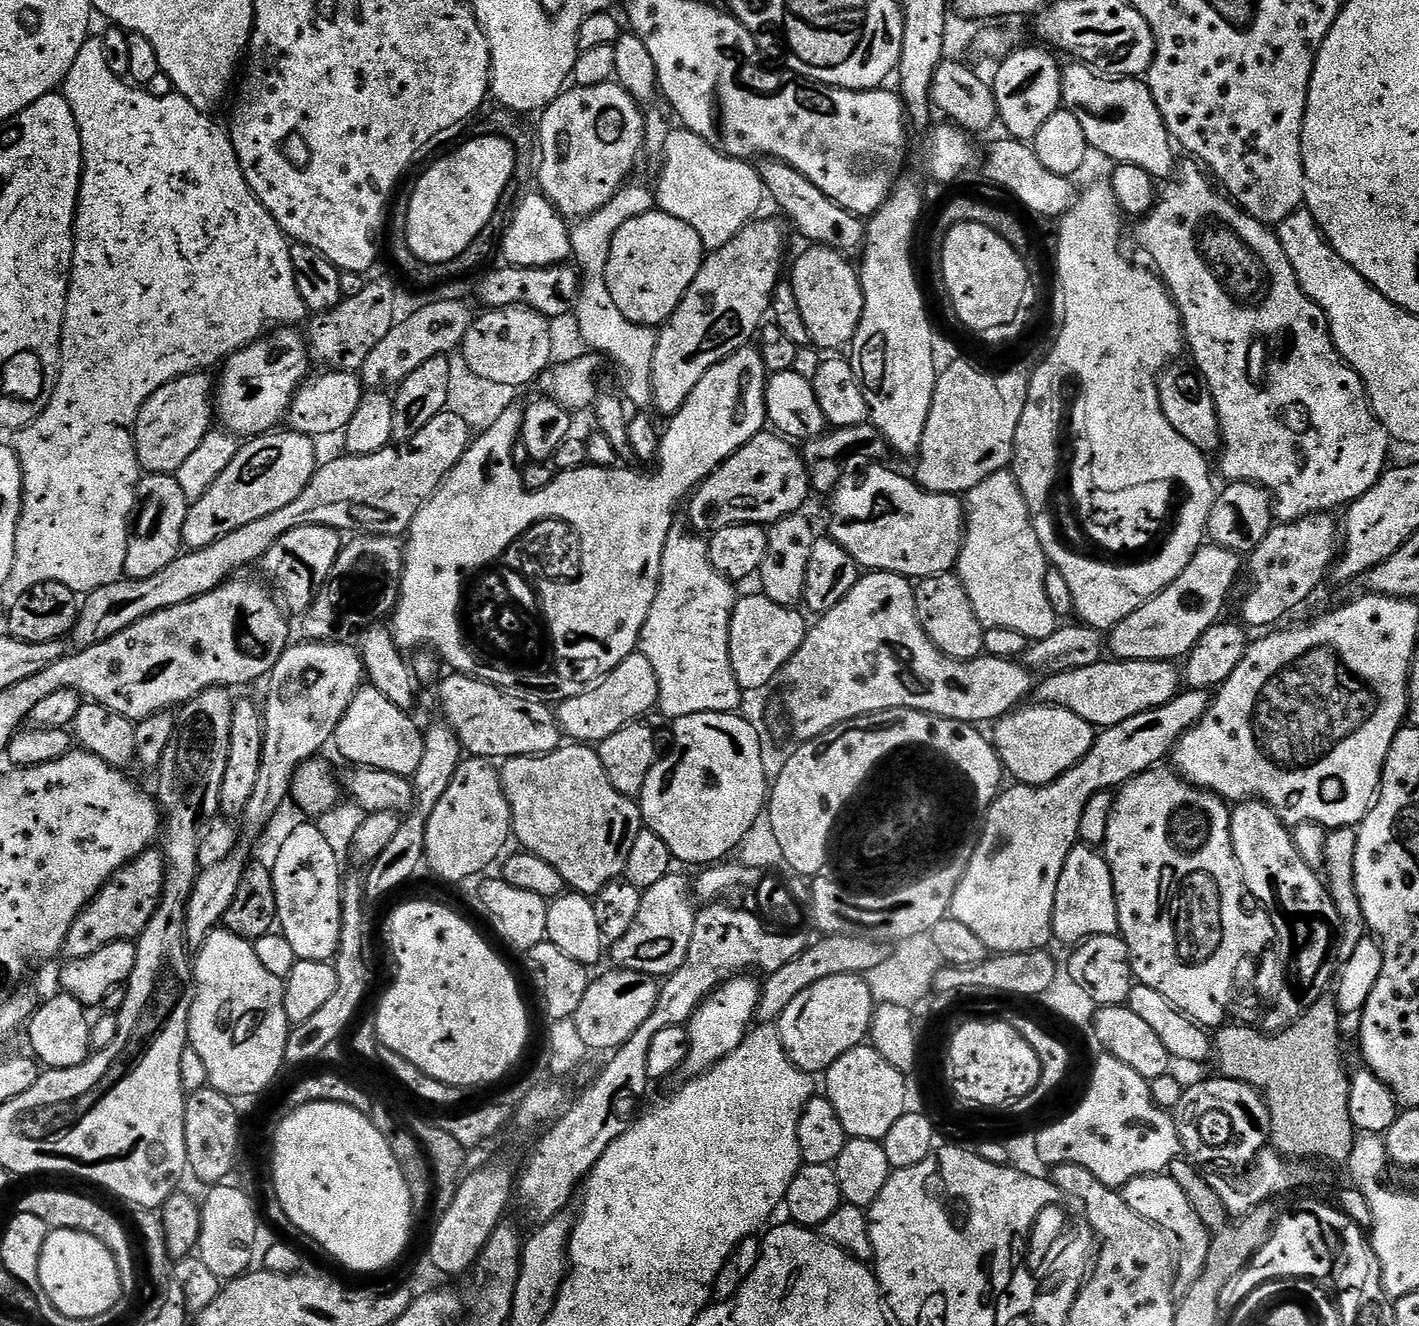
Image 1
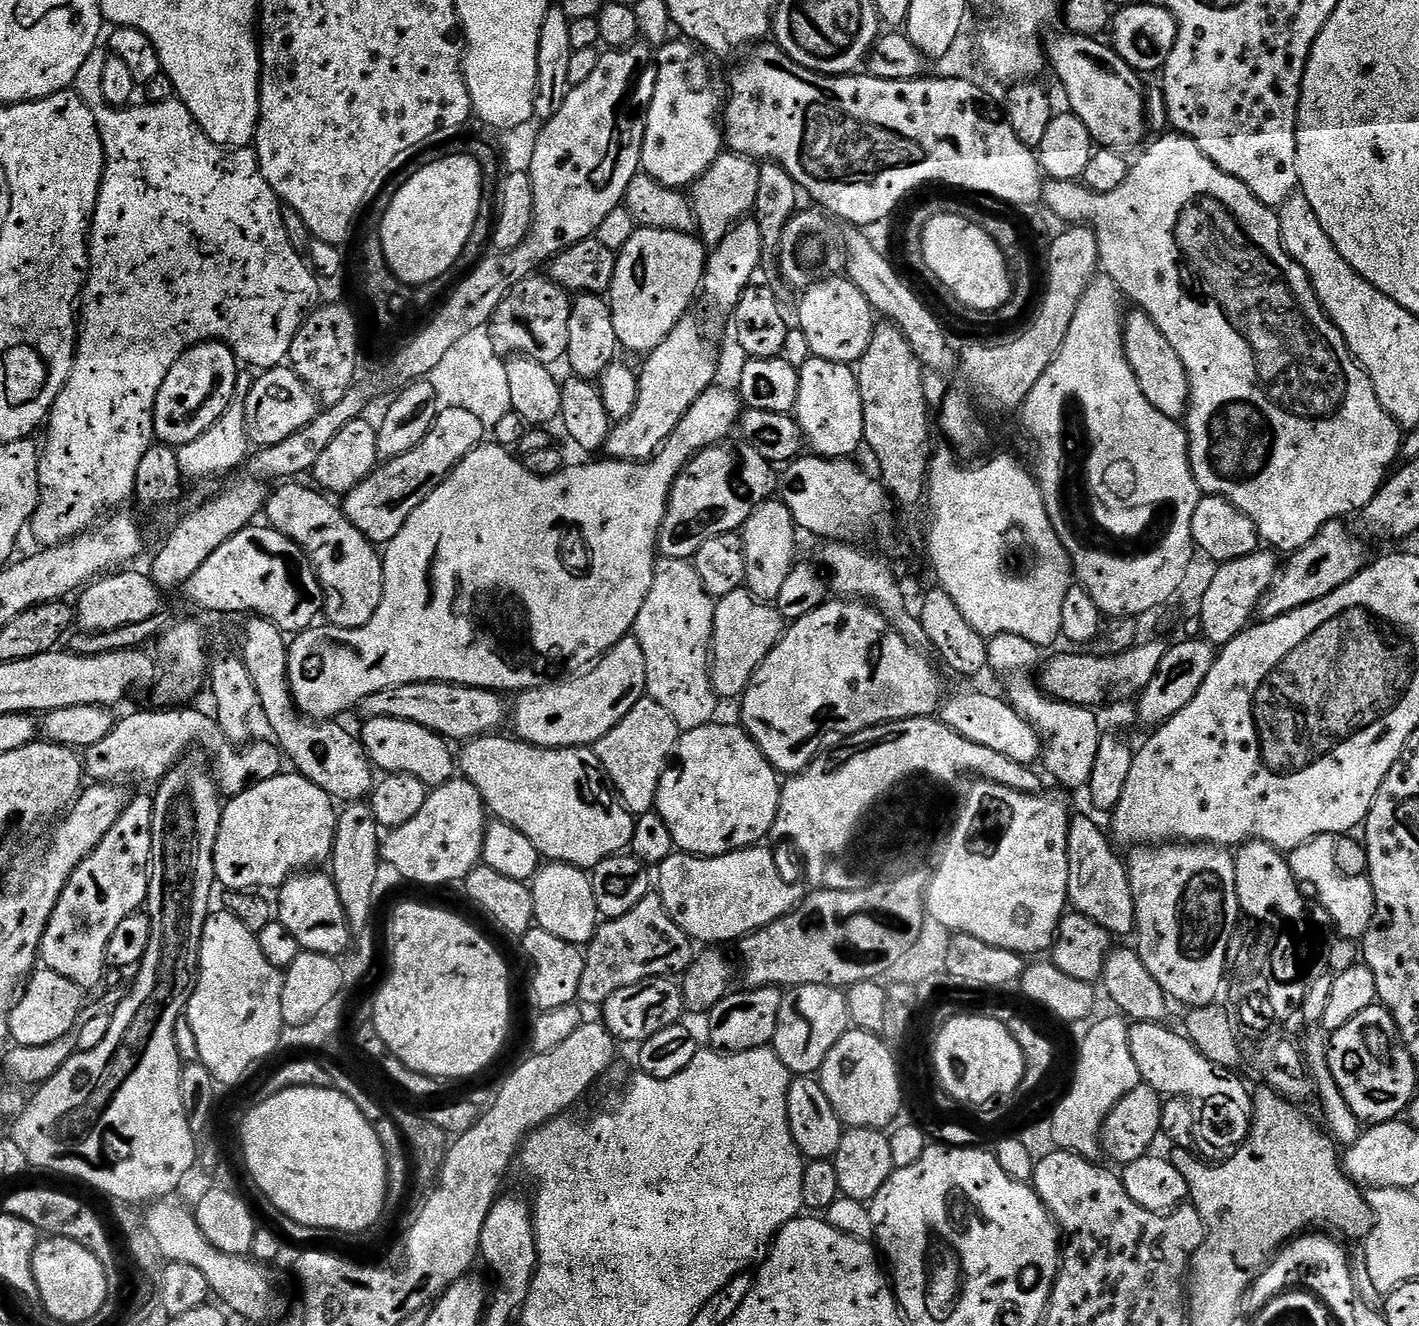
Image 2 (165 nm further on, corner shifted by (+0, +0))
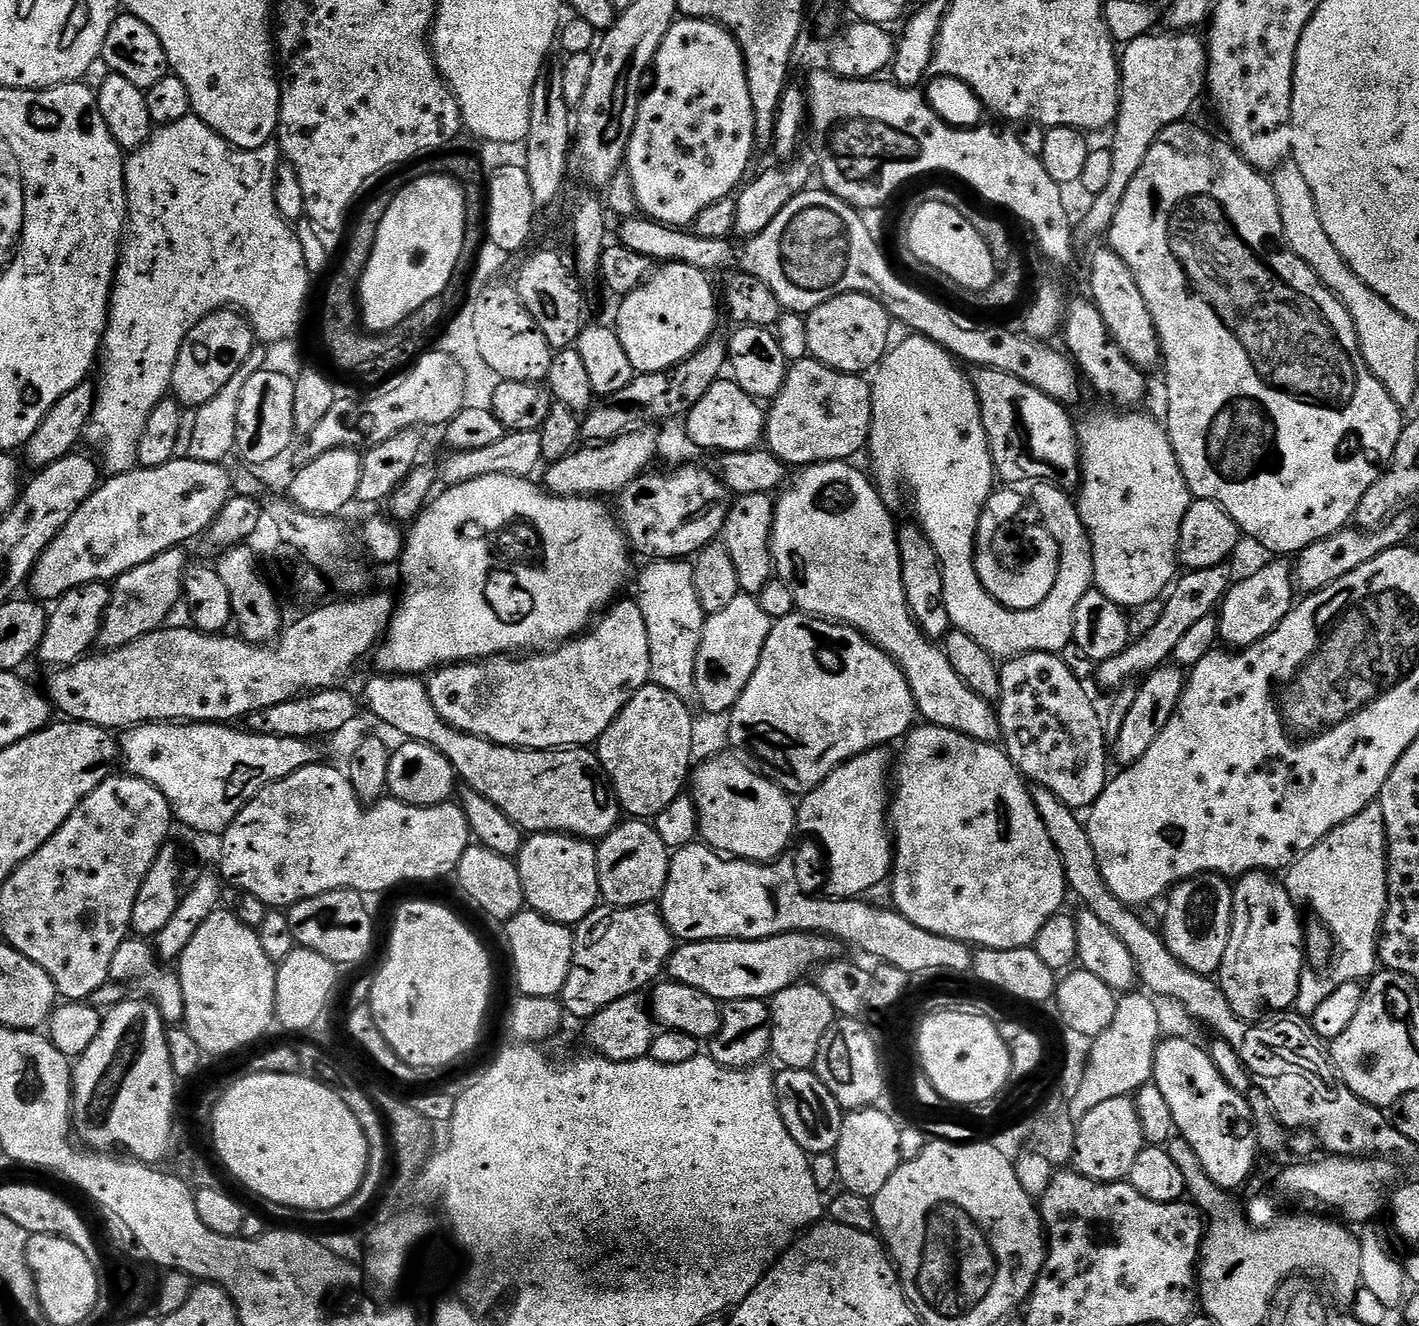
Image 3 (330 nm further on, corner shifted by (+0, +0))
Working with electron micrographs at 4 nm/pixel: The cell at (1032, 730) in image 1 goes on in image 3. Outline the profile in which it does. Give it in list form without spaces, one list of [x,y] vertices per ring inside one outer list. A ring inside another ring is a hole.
[[[827,460],[801,467],[796,481],[787,485],[788,492],[779,493],[780,500],[778,496],[775,501],[771,543],[775,575],[788,585],[799,611],[821,620],[846,624],[881,648],[902,670],[912,691],[916,711],[927,723],[966,734],[987,744],[996,744],[1001,739],[997,709],[974,694],[974,690],[970,690],[970,686],[954,674],[954,666],[950,666],[943,647],[929,640],[910,614],[906,590],[902,586],[902,568],[896,542],[898,523],[892,517],[893,509],[885,504],[875,483],[867,475],[864,477],[854,465],[847,460]]]

